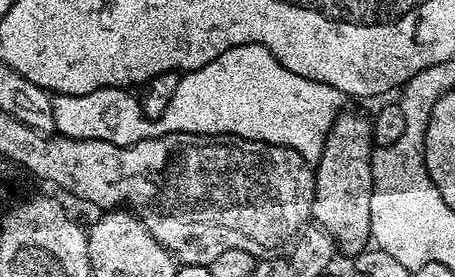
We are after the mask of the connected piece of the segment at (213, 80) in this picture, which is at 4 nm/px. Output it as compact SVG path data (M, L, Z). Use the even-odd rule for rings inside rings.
M247 43L241 47L222 53L210 65L202 69L181 74L180 84L166 105L166 113L157 119L148 119L140 107L140 100L128 89L103 87L85 95L52 95L55 130L65 139L89 139L90 141L110 141L110 145L129 147L143 139L153 139L169 135L175 131L194 133L205 137L217 135L237 135L243 139L260 139L263 143L277 143L294 149L305 161L316 164L324 148L324 139L332 127L338 112L345 106L345 96L325 83L310 81L290 73L276 58L268 54L260 43Z

